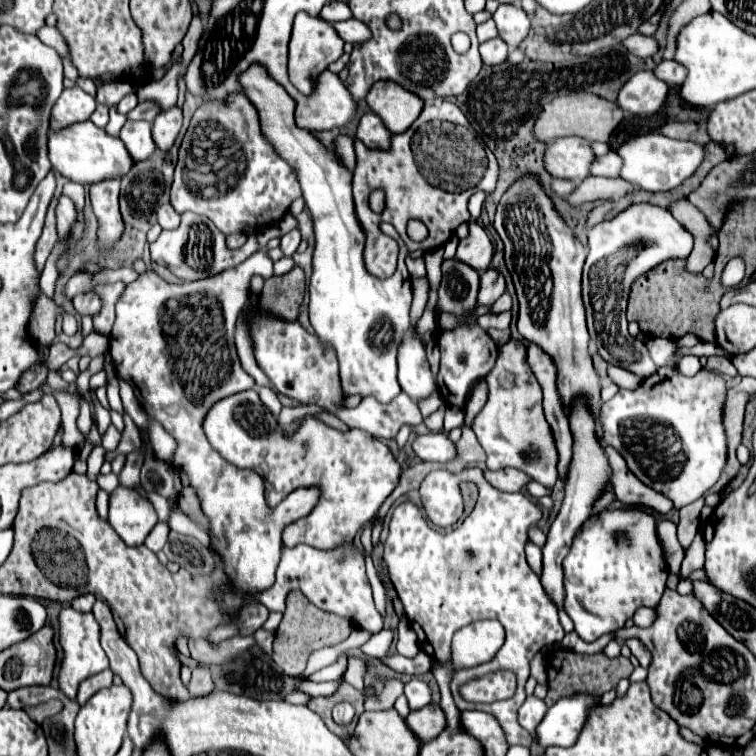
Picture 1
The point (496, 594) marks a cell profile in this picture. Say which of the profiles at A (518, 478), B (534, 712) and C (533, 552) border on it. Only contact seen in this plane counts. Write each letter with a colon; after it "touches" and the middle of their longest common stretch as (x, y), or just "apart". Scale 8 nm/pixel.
A: touches (495, 487)
B: touches (519, 723)
C: touches (527, 561)

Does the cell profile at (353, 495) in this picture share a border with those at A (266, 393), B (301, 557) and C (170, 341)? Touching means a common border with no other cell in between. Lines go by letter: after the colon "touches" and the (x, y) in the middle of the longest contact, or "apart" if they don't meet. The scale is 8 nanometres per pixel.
A: touches (264, 404)
B: touches (315, 546)
C: touches (255, 471)

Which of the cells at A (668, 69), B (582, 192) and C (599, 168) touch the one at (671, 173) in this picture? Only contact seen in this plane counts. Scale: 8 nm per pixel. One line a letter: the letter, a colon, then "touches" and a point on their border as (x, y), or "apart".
A: apart
B: touches (628, 181)
C: touches (621, 162)

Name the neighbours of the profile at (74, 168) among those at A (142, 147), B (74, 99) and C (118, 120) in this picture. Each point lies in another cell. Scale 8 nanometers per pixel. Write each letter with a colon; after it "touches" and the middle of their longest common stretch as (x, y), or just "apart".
A: touches (126, 150)
B: touches (69, 124)
C: touches (110, 134)

